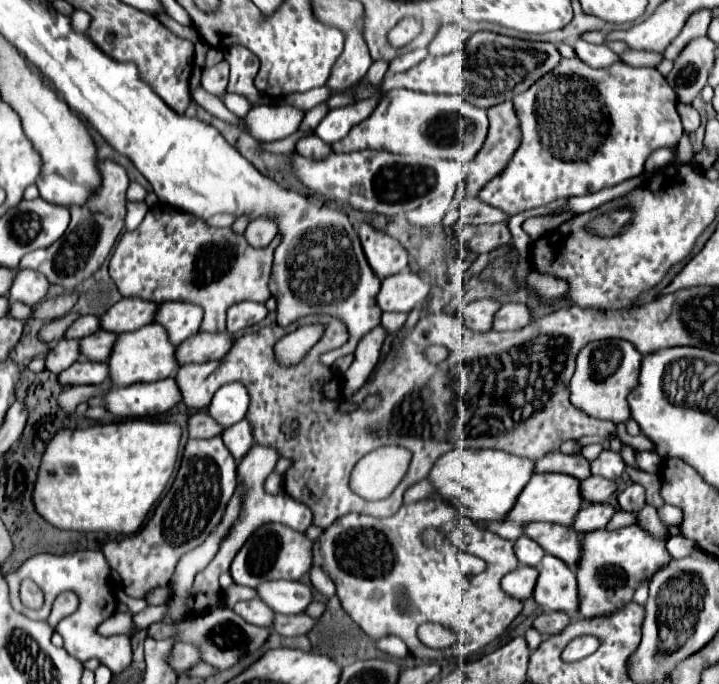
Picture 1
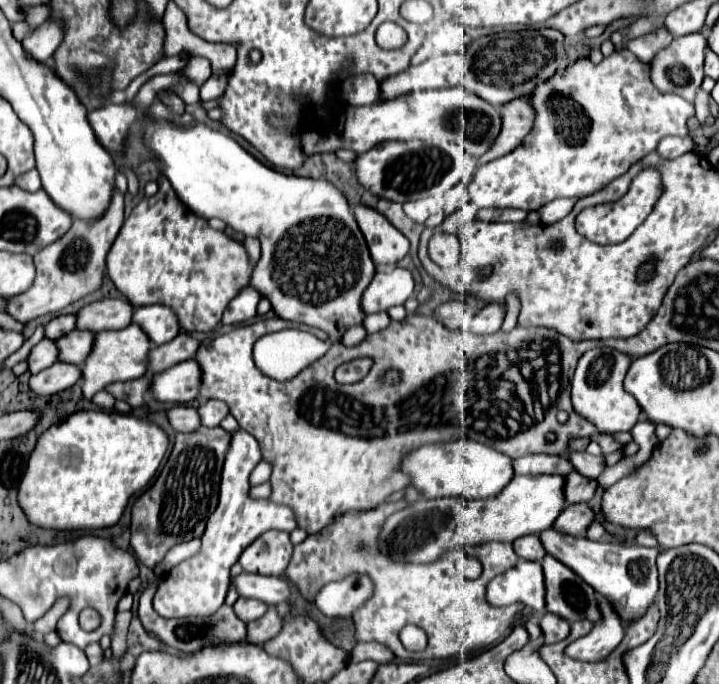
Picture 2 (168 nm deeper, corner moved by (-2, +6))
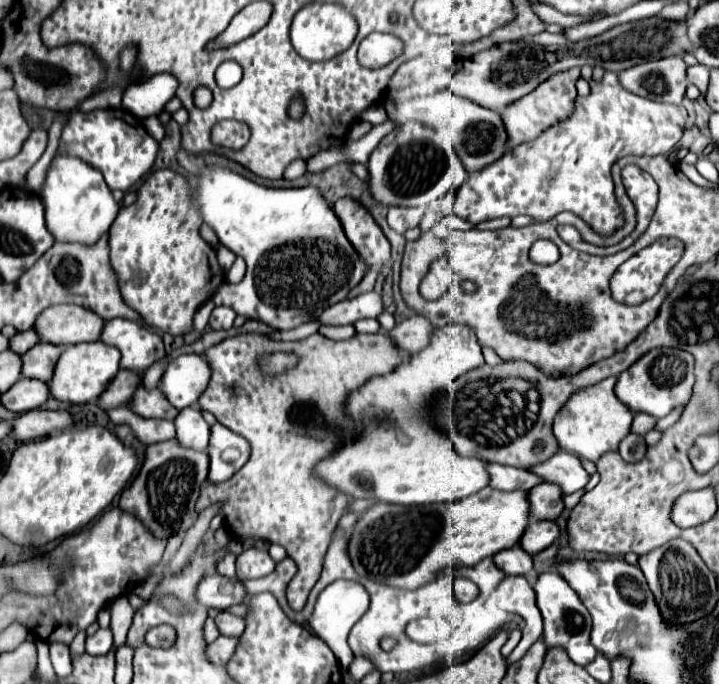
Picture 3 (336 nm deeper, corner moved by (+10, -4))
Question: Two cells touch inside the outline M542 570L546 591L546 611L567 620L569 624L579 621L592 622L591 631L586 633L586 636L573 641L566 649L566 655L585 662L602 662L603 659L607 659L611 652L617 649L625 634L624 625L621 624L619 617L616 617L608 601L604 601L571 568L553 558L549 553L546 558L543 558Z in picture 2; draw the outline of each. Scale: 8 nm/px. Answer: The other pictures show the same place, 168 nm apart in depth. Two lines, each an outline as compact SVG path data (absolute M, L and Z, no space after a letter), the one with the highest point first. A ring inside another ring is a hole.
M547 553L542 561L542 570L544 575L546 591L546 611L567 620L569 624L579 621L590 621L592 625L598 625L602 621L602 610L599 607L598 593L587 585L579 575L575 574L571 568L553 558Z
M598 597L599 607L602 610L603 619L598 625L592 625L586 636L573 641L566 655L575 660L585 662L602 662L607 659L611 652L614 652L623 640L625 630L619 617L612 611L608 601Z

